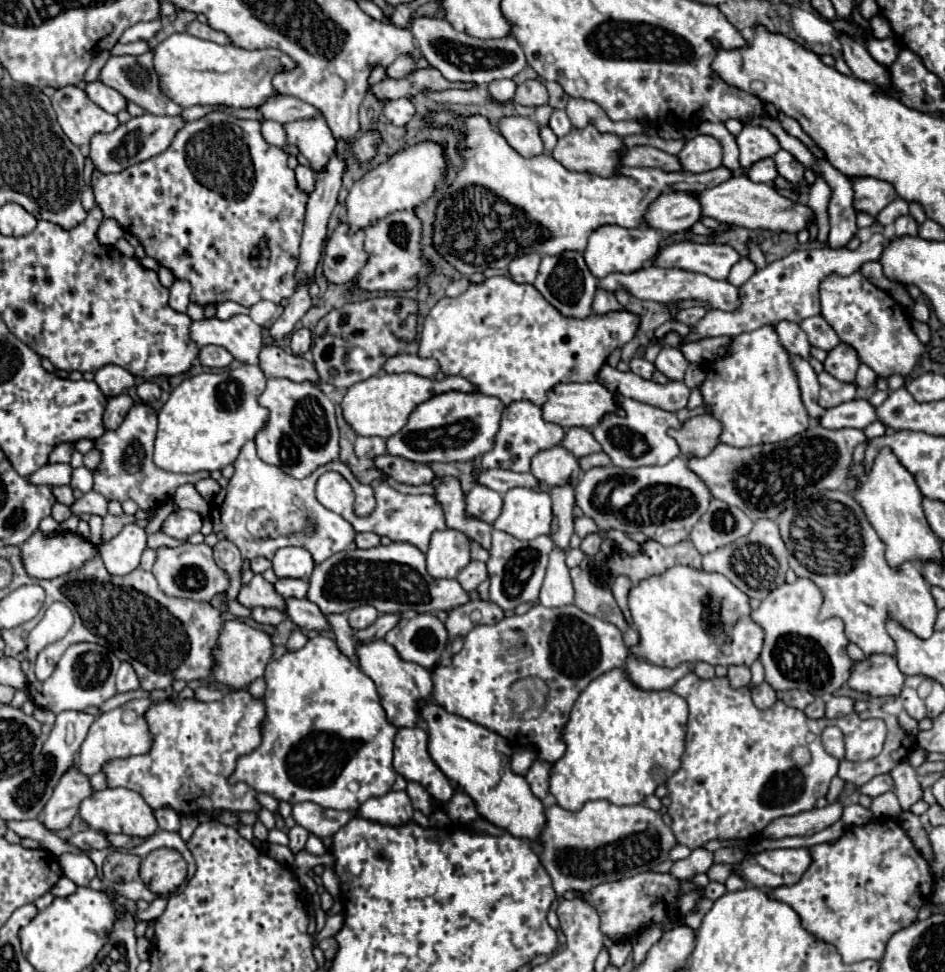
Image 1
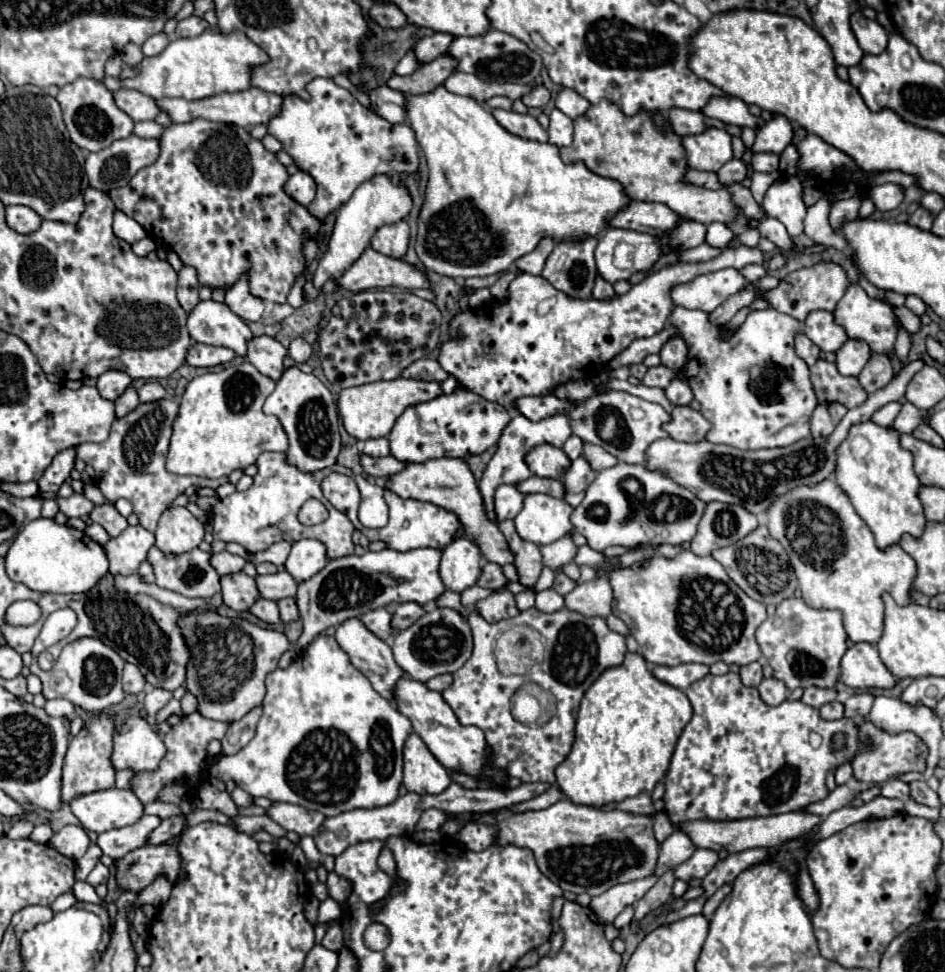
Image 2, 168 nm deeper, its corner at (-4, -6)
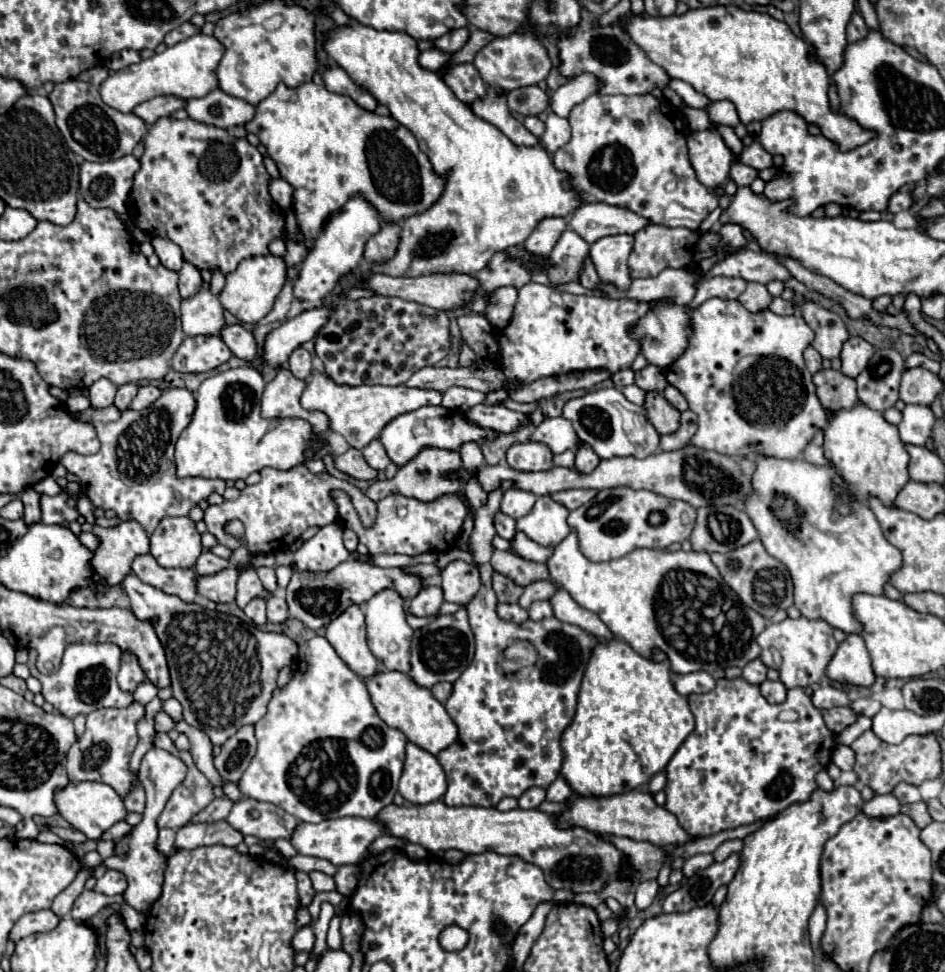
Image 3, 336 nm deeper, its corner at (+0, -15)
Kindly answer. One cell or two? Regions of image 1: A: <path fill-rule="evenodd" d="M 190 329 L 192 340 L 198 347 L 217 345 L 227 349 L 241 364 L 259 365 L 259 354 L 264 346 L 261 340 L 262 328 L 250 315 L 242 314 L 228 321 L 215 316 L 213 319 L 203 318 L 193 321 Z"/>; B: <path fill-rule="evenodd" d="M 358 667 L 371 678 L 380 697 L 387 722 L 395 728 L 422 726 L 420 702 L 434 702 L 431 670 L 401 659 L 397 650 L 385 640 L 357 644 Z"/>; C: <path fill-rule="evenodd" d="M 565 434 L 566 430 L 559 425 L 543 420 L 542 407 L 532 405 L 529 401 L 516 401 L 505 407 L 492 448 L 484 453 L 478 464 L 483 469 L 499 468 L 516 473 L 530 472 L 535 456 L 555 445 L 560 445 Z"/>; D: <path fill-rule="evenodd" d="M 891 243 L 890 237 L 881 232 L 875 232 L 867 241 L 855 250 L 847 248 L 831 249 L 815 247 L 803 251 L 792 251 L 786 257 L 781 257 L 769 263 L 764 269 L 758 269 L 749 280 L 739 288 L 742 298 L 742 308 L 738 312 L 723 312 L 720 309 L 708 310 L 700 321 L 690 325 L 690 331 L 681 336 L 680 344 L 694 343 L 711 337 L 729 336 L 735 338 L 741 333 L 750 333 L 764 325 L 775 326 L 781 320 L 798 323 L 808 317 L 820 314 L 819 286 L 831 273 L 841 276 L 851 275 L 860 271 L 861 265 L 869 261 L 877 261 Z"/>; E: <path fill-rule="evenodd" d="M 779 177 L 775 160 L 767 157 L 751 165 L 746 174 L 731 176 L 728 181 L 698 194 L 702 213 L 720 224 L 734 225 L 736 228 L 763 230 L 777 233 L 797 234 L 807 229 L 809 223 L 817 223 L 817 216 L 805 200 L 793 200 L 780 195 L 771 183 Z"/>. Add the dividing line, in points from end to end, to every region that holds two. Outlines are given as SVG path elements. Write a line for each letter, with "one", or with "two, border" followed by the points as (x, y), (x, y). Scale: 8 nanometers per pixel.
A: one
B: one
C: one
D: one
E: two, border (746, 174), (755, 182), (770, 184)

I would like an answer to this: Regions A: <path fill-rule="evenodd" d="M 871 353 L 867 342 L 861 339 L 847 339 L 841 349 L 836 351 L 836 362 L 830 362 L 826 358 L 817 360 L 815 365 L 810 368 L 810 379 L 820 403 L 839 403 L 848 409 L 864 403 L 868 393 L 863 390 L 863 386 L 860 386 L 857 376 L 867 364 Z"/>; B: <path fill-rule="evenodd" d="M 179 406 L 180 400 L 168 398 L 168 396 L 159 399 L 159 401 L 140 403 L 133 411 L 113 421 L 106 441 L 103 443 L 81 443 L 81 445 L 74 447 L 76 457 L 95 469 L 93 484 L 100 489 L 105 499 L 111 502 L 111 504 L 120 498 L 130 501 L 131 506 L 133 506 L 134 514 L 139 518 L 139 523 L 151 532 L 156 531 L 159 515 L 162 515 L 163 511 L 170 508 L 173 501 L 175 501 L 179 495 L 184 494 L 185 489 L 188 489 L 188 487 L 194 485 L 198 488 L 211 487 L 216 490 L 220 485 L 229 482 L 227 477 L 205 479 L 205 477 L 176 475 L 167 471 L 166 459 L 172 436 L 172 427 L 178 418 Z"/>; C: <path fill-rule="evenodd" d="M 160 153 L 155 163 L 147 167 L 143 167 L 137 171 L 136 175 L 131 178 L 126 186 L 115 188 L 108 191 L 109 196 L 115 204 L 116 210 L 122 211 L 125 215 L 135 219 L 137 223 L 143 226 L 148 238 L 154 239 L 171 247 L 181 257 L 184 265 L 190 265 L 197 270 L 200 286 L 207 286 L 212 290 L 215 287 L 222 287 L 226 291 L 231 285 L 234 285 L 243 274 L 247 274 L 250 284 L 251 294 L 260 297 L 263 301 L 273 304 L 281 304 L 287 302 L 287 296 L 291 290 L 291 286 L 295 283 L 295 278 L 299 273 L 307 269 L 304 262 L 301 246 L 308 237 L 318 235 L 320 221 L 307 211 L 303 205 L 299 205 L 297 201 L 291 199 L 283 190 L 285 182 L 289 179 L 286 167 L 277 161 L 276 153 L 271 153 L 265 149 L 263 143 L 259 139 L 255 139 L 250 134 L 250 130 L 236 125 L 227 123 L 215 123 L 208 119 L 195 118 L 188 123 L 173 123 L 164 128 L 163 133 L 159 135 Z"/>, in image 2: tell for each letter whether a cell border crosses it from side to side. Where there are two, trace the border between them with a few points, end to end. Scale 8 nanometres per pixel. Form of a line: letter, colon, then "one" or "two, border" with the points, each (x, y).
A: two, border (836, 362), (837, 369), (842, 374), (856, 377)
B: one
C: one

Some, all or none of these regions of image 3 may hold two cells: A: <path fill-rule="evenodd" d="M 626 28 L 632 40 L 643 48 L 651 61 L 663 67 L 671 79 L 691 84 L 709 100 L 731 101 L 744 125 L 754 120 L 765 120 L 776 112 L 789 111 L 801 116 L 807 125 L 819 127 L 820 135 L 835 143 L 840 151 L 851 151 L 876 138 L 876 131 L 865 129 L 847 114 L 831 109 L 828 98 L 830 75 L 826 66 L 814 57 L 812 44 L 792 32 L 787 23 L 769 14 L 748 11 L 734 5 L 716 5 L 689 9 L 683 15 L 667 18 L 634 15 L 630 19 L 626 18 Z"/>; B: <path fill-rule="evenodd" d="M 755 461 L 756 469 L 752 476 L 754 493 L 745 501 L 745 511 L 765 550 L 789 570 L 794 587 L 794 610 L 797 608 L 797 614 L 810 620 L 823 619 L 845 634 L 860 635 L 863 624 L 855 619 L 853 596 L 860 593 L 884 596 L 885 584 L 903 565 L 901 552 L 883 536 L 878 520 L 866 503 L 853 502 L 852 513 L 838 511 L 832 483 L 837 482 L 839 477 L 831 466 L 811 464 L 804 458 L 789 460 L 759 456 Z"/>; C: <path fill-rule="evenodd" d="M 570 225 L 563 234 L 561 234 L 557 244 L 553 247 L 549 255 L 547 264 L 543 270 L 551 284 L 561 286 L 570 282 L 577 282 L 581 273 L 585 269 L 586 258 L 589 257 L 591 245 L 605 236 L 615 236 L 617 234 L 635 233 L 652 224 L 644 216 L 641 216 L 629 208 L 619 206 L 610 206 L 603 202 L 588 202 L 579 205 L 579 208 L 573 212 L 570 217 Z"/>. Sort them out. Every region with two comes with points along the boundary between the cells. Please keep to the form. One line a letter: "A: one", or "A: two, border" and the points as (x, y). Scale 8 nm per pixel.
A: one
B: one
C: two, border (569, 225), (580, 235), (591, 244)

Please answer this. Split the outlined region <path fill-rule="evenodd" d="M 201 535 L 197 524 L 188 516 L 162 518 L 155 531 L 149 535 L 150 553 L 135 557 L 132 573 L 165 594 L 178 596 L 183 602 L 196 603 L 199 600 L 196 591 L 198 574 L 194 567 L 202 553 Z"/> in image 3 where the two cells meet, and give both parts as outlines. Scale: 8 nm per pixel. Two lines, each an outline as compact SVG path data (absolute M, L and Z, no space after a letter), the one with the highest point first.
M188 516L162 518L149 535L150 554L163 568L191 568L202 553L201 533Z
M150 553L136 556L131 566L132 573L142 582L149 584L165 594L178 596L183 602L196 603L199 600L196 591L198 574L191 568L163 568L157 564Z

